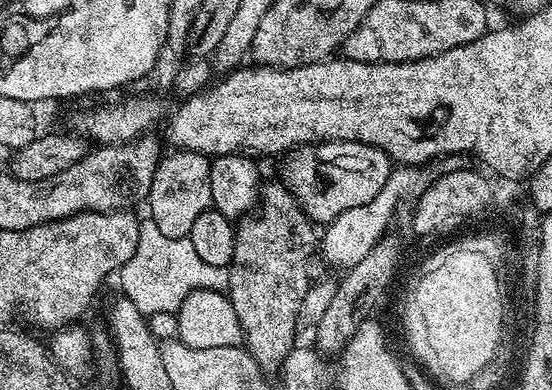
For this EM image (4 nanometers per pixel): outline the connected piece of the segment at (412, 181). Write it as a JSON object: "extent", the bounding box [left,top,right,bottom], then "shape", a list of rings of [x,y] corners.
{"extent":[320,165,435,271],"shape":[[[415,165],[395,166],[385,180],[379,194],[363,206],[352,207],[351,210],[341,212],[333,221],[325,226],[325,233],[320,237],[320,257],[327,261],[330,265],[335,265],[338,271],[351,269],[356,263],[360,263],[360,259],[364,259],[364,255],[368,255],[368,251],[372,251],[372,247],[376,247],[379,239],[391,228],[392,217],[395,215],[398,207],[408,201],[415,202],[422,197],[424,191],[431,185],[435,179],[435,172],[430,171],[430,168]]]}

